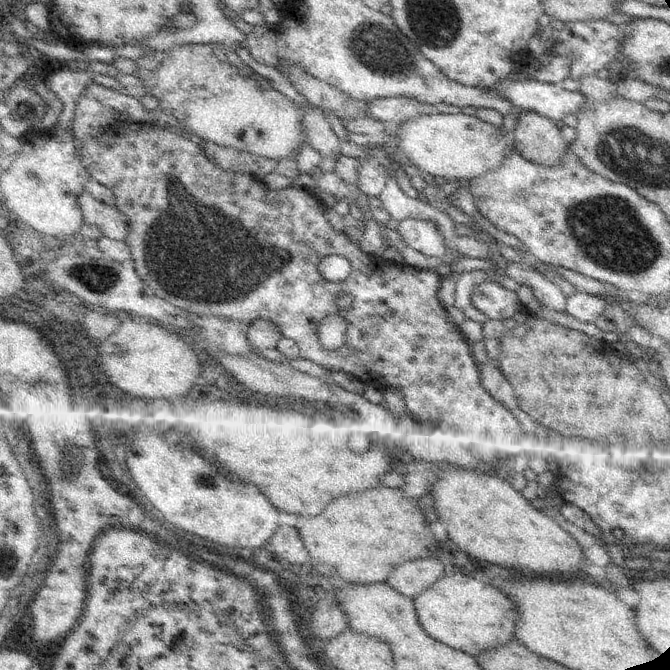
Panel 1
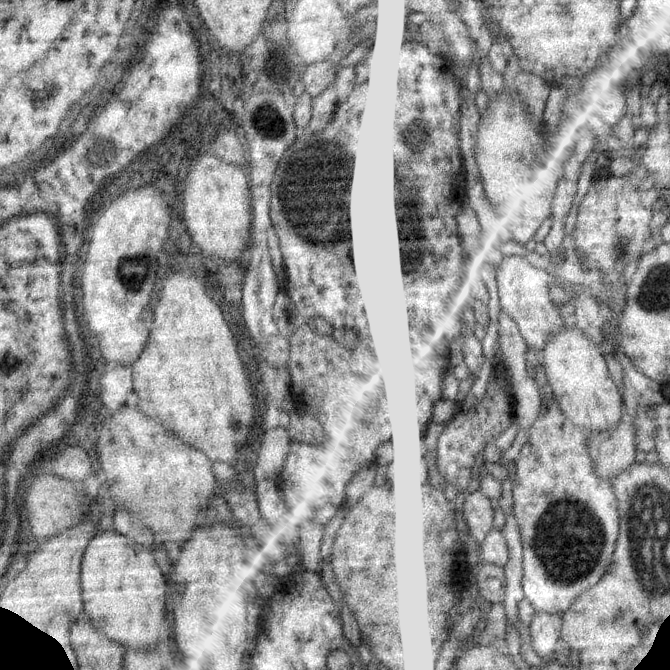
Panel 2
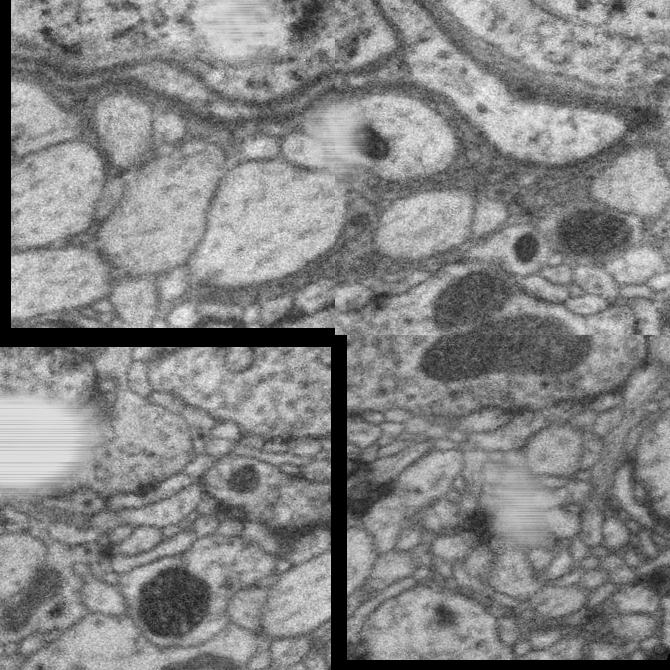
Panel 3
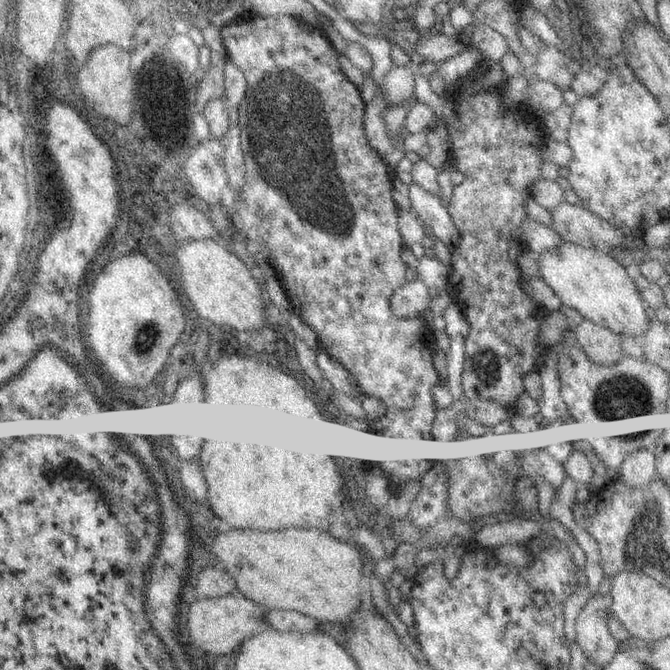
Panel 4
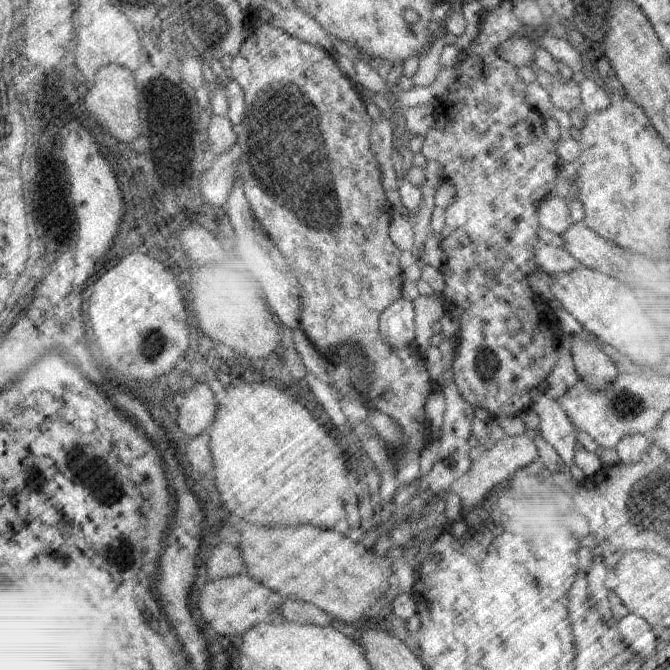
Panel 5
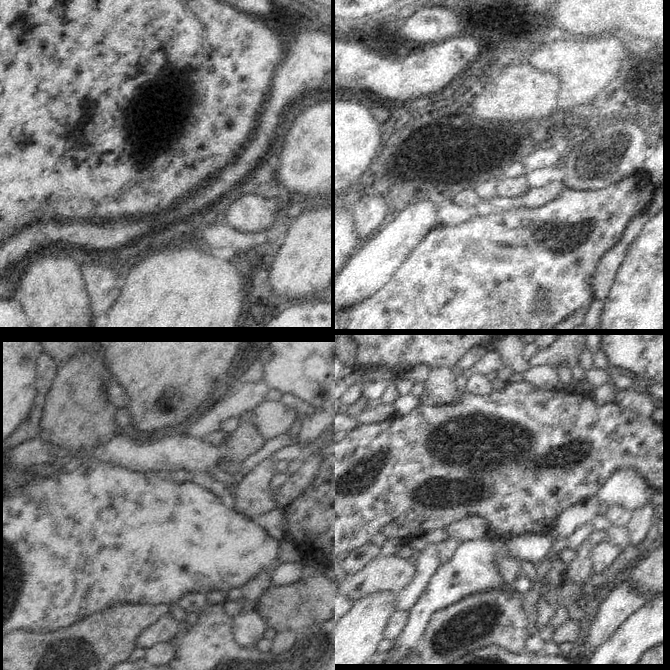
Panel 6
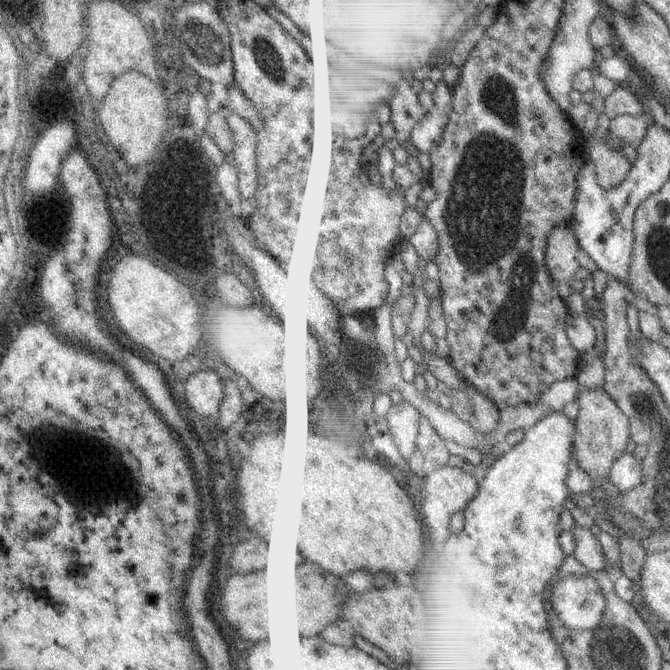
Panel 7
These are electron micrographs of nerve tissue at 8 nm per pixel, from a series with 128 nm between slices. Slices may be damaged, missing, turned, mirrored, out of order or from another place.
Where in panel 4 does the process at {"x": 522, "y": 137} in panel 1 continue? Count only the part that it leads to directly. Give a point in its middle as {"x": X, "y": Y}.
{"x": 605, "y": 348}

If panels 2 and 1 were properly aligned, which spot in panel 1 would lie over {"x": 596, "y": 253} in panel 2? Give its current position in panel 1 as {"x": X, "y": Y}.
{"x": 375, "y": 73}

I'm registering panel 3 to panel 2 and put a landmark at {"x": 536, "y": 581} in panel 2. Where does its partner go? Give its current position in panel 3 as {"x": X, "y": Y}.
{"x": 126, "y": 580}

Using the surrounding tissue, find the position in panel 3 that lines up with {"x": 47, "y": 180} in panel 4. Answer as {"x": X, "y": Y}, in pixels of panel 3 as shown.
{"x": 554, "y": 101}

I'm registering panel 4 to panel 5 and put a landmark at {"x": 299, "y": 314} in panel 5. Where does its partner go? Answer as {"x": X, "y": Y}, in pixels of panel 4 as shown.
{"x": 298, "y": 303}

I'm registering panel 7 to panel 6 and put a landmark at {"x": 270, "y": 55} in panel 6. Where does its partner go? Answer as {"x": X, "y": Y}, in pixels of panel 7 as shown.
{"x": 42, "y": 352}

